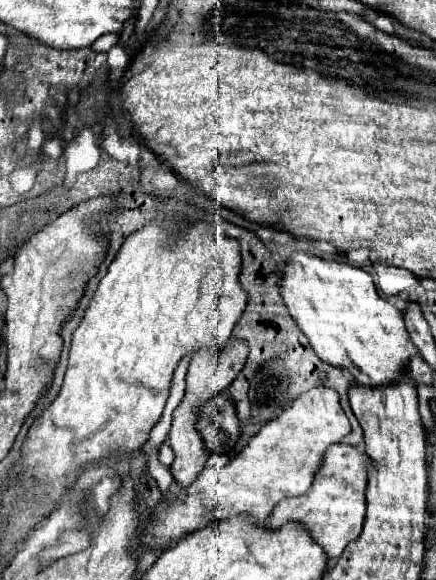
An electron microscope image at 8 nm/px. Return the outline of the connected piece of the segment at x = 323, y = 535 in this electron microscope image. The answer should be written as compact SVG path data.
M336 443L324 451L322 465L314 475L310 491L306 491L300 497L280 501L278 507L274 507L266 527L270 531L276 531L286 523L302 523L302 527L310 533L314 543L318 543L324 549L328 563L334 563L342 555L344 547L350 541L358 539L364 525L364 513L366 513L366 455L362 455L358 447Z

